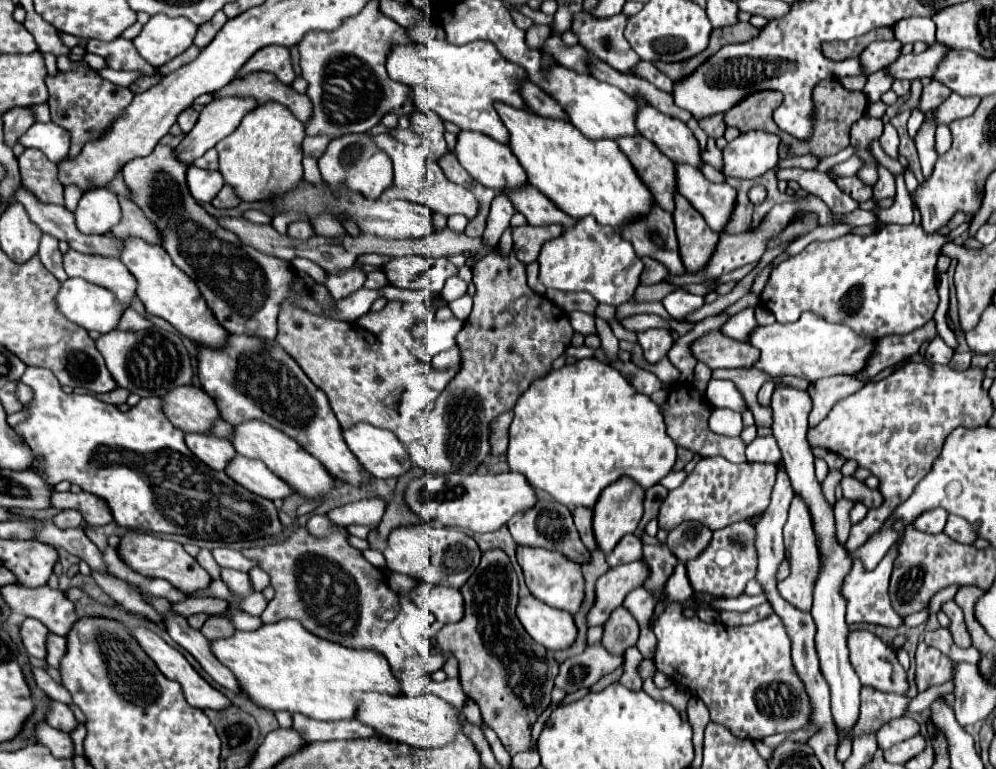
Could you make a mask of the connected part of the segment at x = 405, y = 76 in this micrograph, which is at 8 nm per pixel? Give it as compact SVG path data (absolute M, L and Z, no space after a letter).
M486 39L466 45L450 45L446 41L392 45L392 49L388 49L386 67L390 79L412 89L412 103L416 109L422 113L436 113L460 129L480 131L500 143L508 141L508 131L502 127L502 121L494 111L494 101L526 107L514 87L516 81L526 79L526 73L518 65L506 61L492 41Z

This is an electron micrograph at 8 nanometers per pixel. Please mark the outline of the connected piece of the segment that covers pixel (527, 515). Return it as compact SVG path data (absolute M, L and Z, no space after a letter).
M538 501L532 509L528 509L524 513L516 513L506 525L508 525L516 545L528 545L528 547L542 547L542 549L550 549L550 551L560 551L576 563L590 561L590 553L588 553L588 549L584 549L584 543L580 541L580 535L576 533L570 509L560 505L560 503Z

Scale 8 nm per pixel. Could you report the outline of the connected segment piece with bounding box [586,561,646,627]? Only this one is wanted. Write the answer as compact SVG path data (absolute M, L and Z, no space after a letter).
M636 561L632 565L618 565L616 569L610 569L608 573L604 573L596 581L596 601L586 615L588 627L604 625L612 609L620 607L624 597L632 589L644 583L644 577L646 577L646 569L642 561Z

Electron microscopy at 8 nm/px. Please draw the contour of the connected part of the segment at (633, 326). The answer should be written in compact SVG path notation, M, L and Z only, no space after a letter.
M634 315L634 317L628 317L624 321L620 321L628 331L640 331L640 329L646 329L646 327L664 327L664 329L672 329L670 323L666 319L662 319L660 315Z

